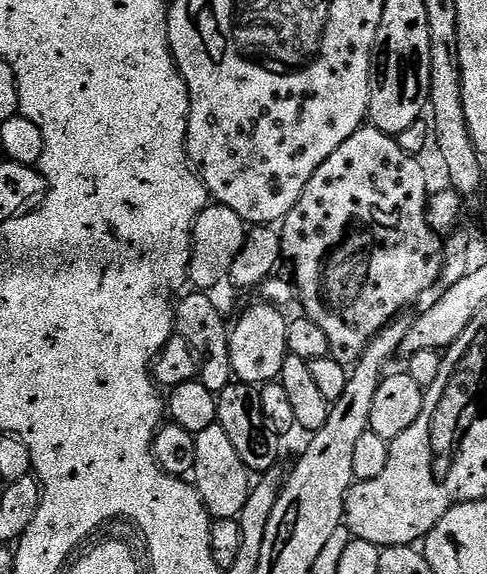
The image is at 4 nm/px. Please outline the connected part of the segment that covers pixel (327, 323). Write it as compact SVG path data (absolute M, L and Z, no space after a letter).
M363 125L362 129L357 130L320 168L316 168L316 176L308 180L308 188L296 200L296 208L288 212L288 216L283 218L280 223L280 233L282 236L282 253L287 259L294 261L293 285L296 287L296 298L304 309L305 317L310 318L316 324L320 324L324 336L328 336L330 345L330 357L343 364L353 364L358 361L358 355L362 353L367 342L399 313L398 310L405 302L414 302L421 294L426 294L434 285L439 285L442 277L442 264L444 261L444 242L440 237L439 231L433 230L426 215L428 205L428 192L424 188L424 175L420 169L417 157L404 152L400 148L397 137L380 132L374 126Z

